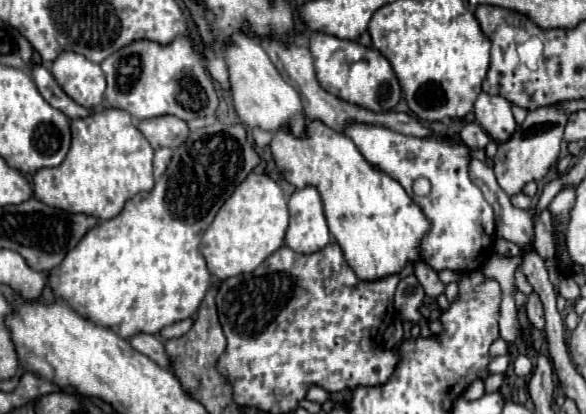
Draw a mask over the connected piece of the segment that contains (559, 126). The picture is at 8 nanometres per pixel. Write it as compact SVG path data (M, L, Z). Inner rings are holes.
M543 106L539 110L531 110L521 126L517 126L515 134L499 144L499 150L495 154L495 176L499 186L509 194L519 194L521 188L535 180L541 182L549 170L557 164L559 160L559 150L561 150L561 140L563 140L563 128L567 124L567 114L555 110L553 106Z

